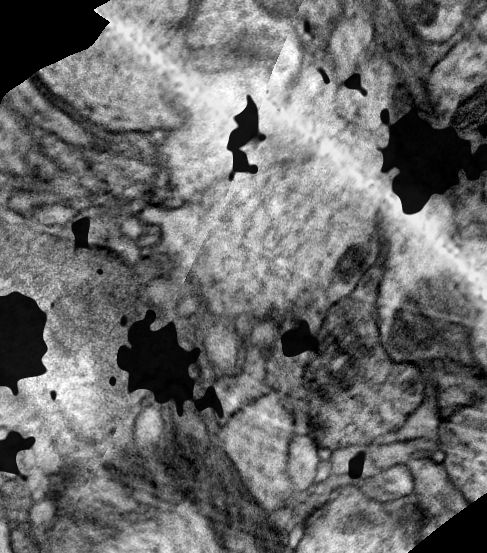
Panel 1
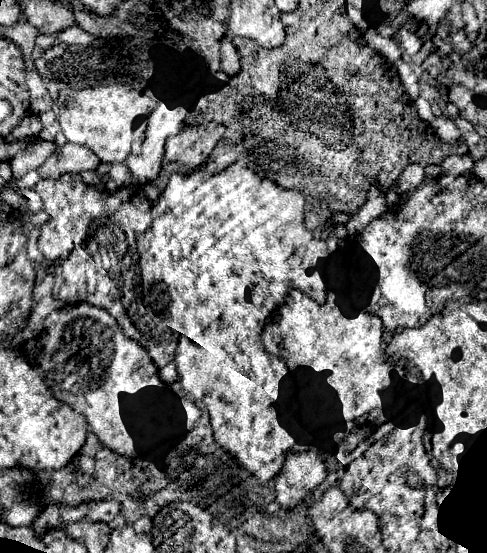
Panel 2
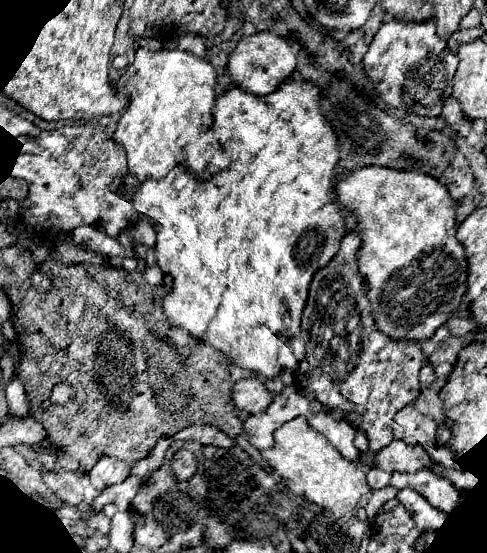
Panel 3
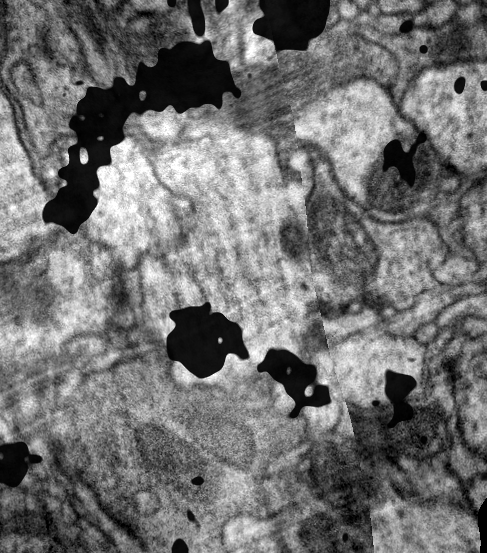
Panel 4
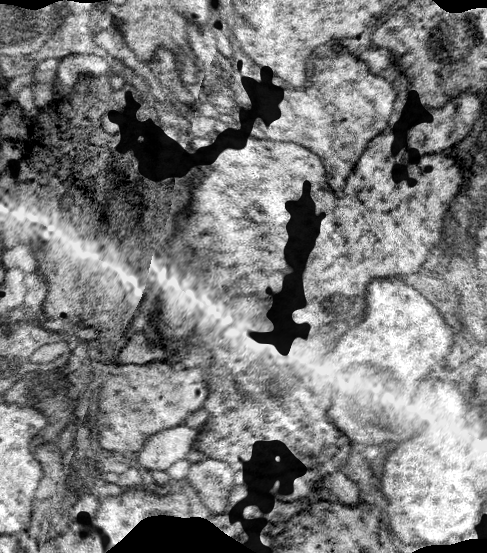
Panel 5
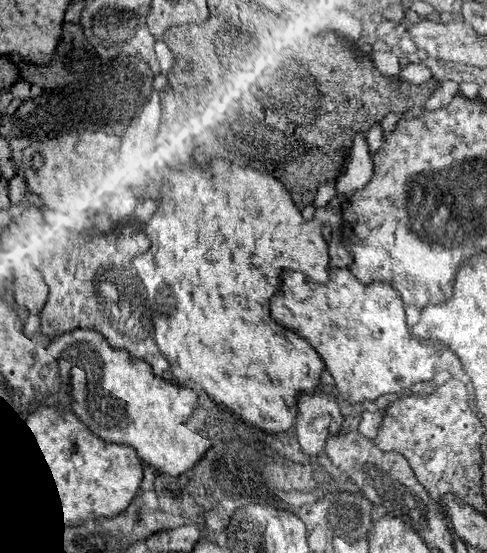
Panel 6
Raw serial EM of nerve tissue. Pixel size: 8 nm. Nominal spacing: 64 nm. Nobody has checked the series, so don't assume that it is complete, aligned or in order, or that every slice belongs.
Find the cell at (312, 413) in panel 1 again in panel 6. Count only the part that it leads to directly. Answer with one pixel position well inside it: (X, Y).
(90, 281)

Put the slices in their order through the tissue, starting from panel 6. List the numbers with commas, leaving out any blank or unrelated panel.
6, 2, 4, 3, 1, 5

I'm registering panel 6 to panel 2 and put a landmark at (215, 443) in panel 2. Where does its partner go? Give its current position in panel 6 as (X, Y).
(226, 417)

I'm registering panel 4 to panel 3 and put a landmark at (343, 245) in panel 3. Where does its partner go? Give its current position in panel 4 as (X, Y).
(315, 177)

